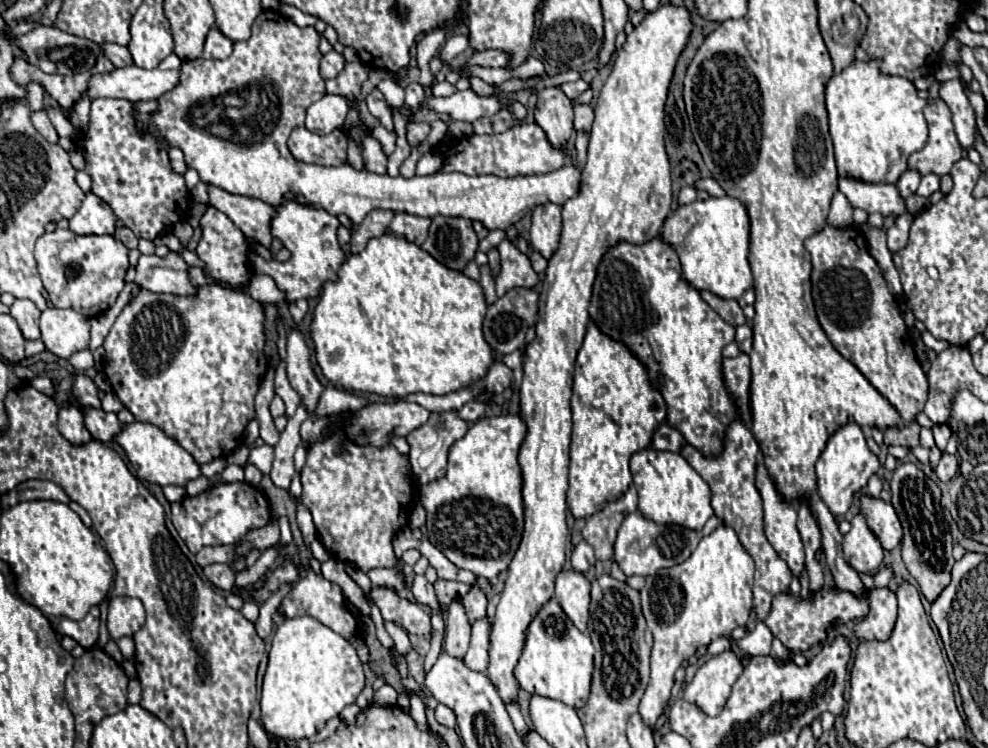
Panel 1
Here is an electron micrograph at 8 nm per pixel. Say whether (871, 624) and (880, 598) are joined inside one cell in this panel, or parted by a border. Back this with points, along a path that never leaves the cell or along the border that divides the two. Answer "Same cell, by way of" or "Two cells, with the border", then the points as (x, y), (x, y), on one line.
Same cell, by way of (882, 614)

